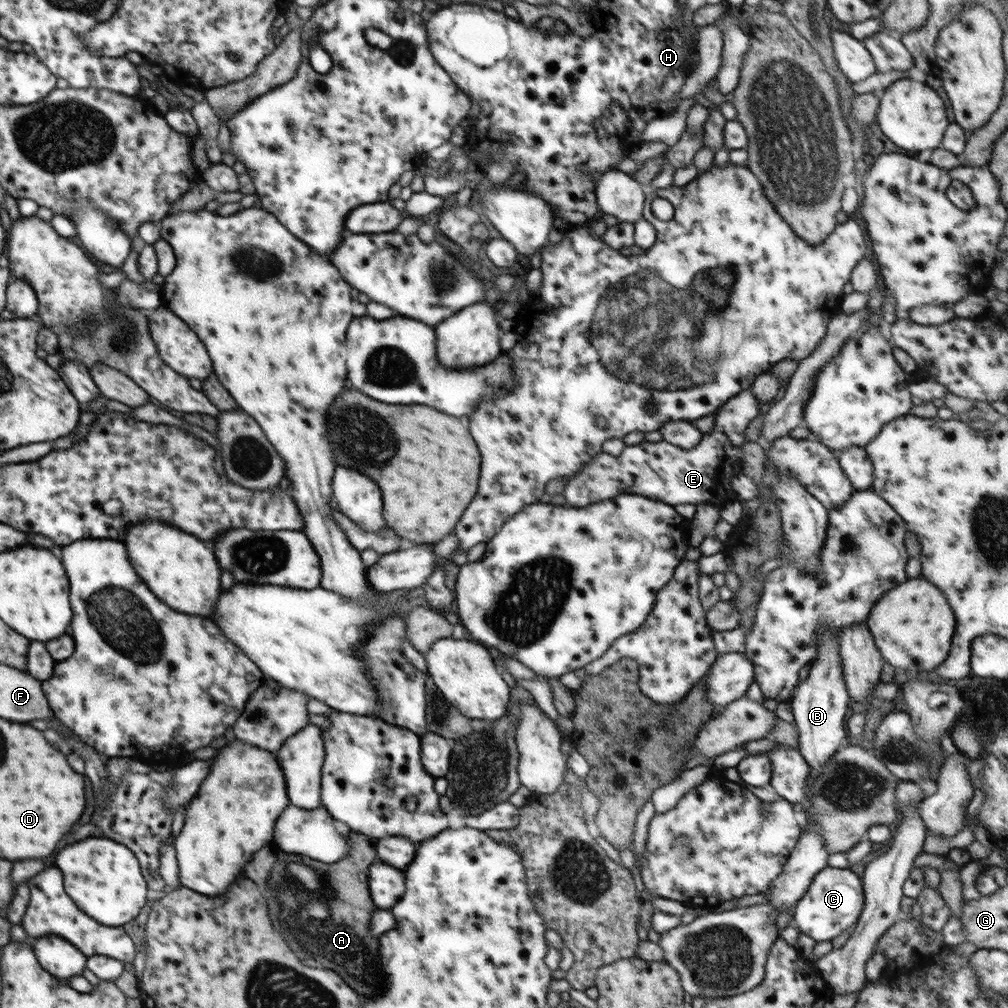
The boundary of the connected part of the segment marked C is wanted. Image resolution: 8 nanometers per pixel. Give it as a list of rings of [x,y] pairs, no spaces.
[[[828,864],[813,878],[807,893],[793,910],[794,926],[816,942],[831,941],[850,926],[856,925],[864,906],[863,882],[850,868],[834,868]]]

